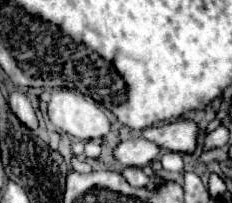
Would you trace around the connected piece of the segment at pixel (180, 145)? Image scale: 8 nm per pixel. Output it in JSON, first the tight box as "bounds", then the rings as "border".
{"bounds":[141,120,199,154],"border":[[[177,120],[165,126],[147,128],[143,130],[141,136],[155,142],[163,150],[191,154],[197,148],[197,134],[199,134],[199,126],[195,120]]]}

